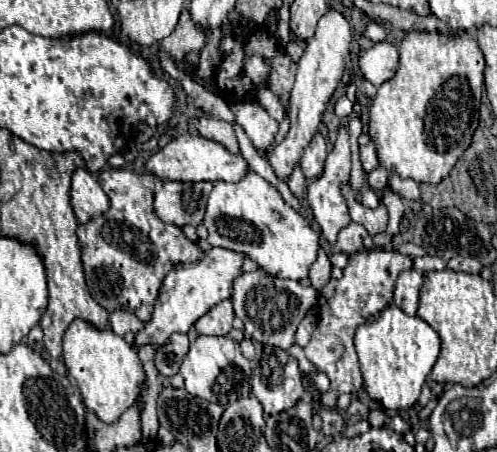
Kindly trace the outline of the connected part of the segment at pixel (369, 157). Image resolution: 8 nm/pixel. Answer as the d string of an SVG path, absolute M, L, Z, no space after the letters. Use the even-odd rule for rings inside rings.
M369 142L366 146L359 147L360 161L366 173L371 172L378 166L378 158L375 144Z

